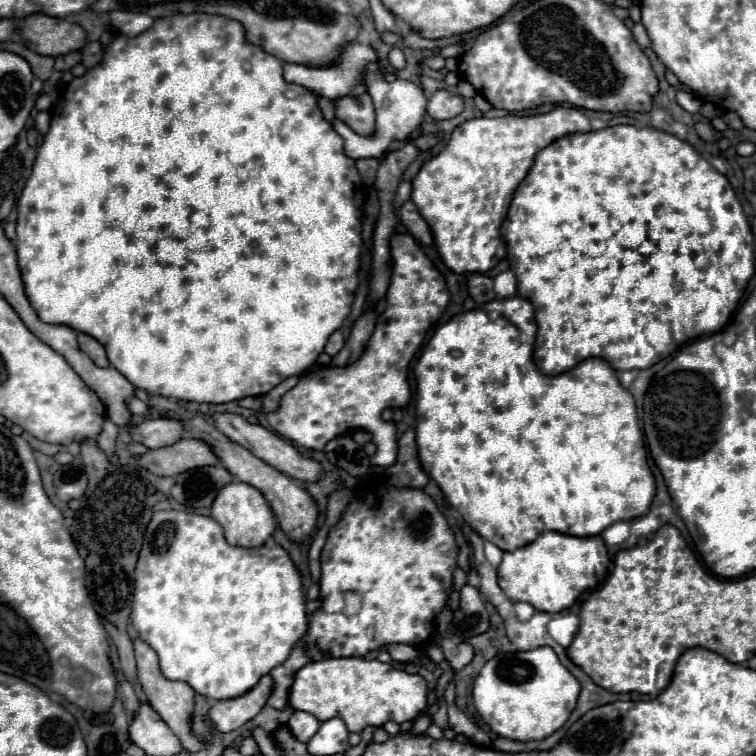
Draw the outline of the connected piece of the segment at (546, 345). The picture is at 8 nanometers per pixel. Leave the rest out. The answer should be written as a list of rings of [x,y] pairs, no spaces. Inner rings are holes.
[[[616,125],[590,133],[566,135],[544,147],[536,155],[530,173],[514,193],[508,217],[502,223],[502,237],[508,247],[508,259],[512,257],[512,271],[518,277],[518,295],[528,299],[536,313],[538,335],[534,345],[534,363],[546,375],[566,373],[588,357],[600,357],[616,371],[648,369],[660,359],[672,355],[686,342],[724,329],[744,297],[748,279],[754,275],[754,235],[728,179],[710,167],[710,163],[700,157],[692,145],[654,127]]]

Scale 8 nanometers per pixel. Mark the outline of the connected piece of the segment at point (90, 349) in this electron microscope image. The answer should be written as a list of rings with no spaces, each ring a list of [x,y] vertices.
[[[78,333],[78,341],[80,341],[80,349],[84,349],[84,353],[88,353],[88,357],[98,365],[98,367],[108,367],[108,359],[106,359],[106,351],[104,347],[90,335],[86,333]]]

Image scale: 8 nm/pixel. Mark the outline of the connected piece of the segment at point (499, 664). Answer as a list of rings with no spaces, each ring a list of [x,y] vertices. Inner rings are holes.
[[[540,647],[532,651],[514,653],[508,657],[500,655],[490,659],[474,681],[472,701],[476,711],[482,715],[482,719],[490,725],[490,729],[496,735],[512,741],[542,741],[568,721],[572,709],[576,707],[578,695],[580,695],[580,683],[576,681],[576,677],[558,661],[556,653],[550,647]]]

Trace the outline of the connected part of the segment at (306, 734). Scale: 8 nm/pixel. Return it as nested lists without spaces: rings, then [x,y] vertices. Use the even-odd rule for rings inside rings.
[[[294,711],[288,721],[288,729],[302,743],[308,743],[310,737],[318,731],[318,727],[320,727],[320,721],[316,721],[316,717],[312,717],[310,713],[304,713],[304,711]]]

